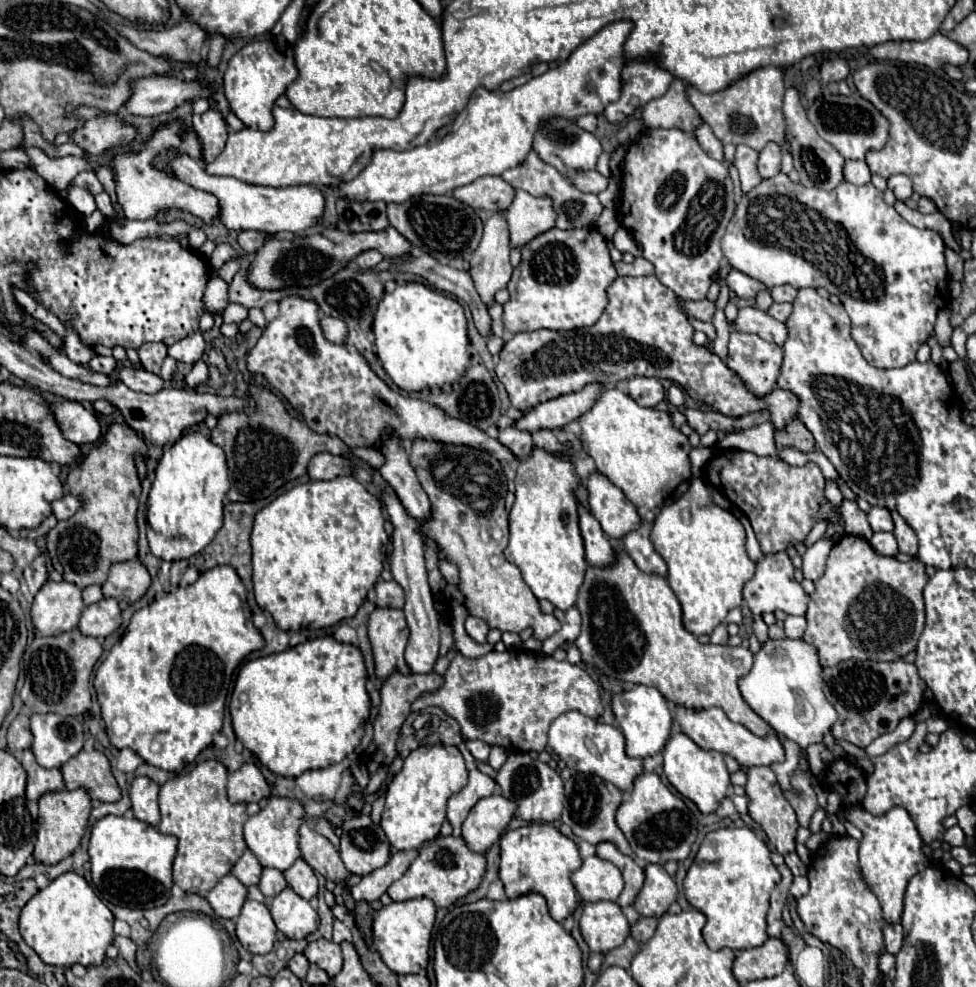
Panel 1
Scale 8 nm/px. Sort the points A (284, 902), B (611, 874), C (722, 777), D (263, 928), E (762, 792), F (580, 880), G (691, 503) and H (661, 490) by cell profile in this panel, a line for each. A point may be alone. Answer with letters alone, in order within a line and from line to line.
A
B F
C
D
E
G
H

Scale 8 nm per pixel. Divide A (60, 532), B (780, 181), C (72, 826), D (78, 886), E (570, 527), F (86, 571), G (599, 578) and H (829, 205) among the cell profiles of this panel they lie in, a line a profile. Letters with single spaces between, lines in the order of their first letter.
A F
B H
C
D
E
G

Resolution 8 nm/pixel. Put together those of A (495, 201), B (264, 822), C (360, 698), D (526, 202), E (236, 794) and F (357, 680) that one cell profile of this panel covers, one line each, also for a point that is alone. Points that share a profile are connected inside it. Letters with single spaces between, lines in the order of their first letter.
A
B
C F
D
E

